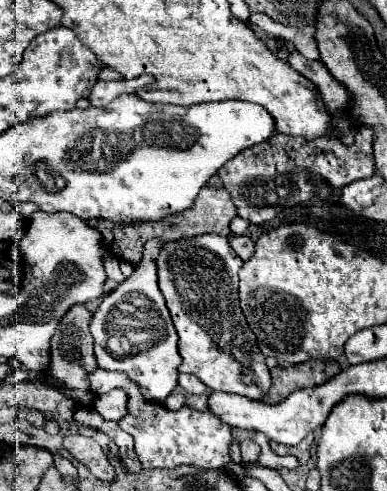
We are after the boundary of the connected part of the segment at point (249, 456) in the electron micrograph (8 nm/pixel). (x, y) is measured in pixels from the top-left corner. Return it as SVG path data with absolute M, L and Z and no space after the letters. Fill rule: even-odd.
M243 439L239 445L241 445L241 455L243 455L243 461L245 461L245 463L257 461L257 457L259 457L259 451L261 451L257 443L253 443L251 439Z

